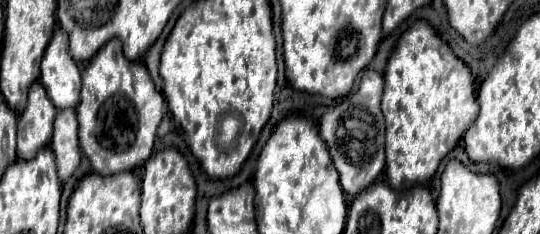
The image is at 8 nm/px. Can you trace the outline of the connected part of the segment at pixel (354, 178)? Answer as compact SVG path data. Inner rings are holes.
M365 70L359 88L321 118L319 132L329 146L329 154L339 172L341 186L349 196L355 196L373 184L385 168L385 120L381 112L381 96L383 74Z

